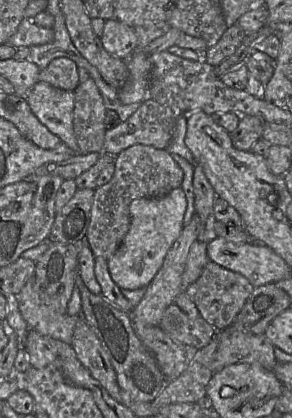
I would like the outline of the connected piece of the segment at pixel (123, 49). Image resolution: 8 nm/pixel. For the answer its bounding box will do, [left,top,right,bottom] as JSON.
[100,19,137,60]

